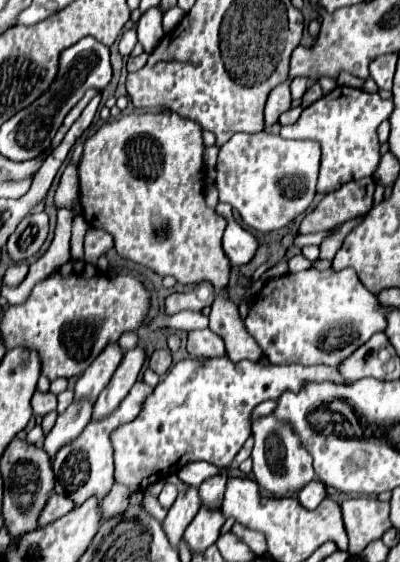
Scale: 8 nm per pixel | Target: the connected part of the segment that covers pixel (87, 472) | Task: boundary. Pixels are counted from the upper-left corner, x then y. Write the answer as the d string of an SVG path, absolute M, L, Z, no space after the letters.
M138 380L132 386L132 390L128 392L128 396L122 400L122 404L116 408L116 414L110 414L108 418L104 418L100 422L90 422L76 440L64 444L60 448L60 452L56 452L56 456L52 460L52 470L56 476L56 488L54 488L56 492L70 494L70 498L74 500L76 506L80 506L90 496L98 496L100 500L106 496L106 492L114 484L114 458L112 458L114 450L112 450L112 442L110 442L110 434L118 426L132 422L140 414L142 404L150 394L152 394L152 386Z

